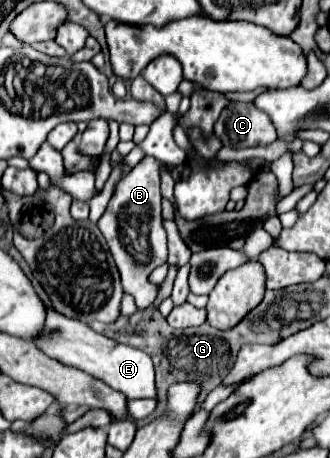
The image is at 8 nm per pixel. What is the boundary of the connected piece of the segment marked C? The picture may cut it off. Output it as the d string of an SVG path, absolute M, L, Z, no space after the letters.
M236 103L226 107L220 113L214 131L222 143L230 147L268 145L278 137L270 117L254 107L254 103Z

